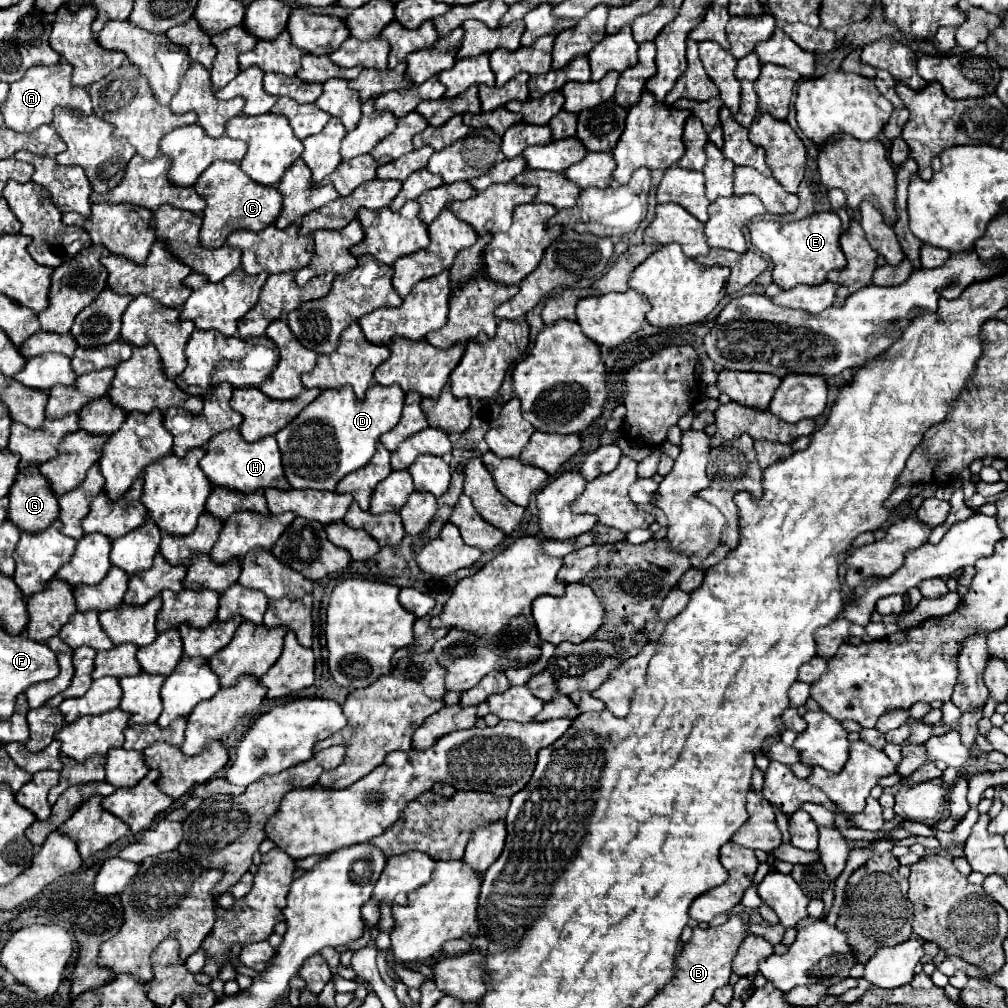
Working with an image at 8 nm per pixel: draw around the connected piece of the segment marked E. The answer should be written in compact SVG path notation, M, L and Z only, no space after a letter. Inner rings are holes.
M816 212L804 220L796 220L788 224L766 222L766 220L756 220L750 224L752 244L772 260L774 264L772 278L784 290L790 290L796 284L808 284L808 286L822 284L828 272L844 268L846 258L844 252L840 250L840 242L838 242L840 234L842 228L836 212Z

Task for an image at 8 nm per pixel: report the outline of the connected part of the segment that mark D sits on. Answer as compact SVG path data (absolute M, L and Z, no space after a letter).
M372 384L362 400L356 398L350 386L322 390L322 394L308 404L292 424L276 434L288 482L294 488L334 490L346 474L362 468L374 456L380 436L398 424L404 398L406 394L398 384Z

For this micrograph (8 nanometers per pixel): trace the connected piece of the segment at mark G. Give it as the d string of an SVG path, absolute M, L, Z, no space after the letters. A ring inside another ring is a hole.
M38 468L20 472L8 496L8 518L16 520L22 532L44 530L58 518L58 496L52 492L48 480L40 476Z

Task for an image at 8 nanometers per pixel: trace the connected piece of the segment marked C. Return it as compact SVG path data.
M216 160L216 164L212 164L212 168L208 168L208 172L202 172L200 180L194 184L196 192L200 196L206 198L206 210L204 214L204 222L202 222L202 230L200 230L200 240L204 244L204 248L220 248L226 244L226 238L230 232L234 230L252 230L252 232L260 232L266 226L270 226L280 210L282 210L282 194L278 192L276 186L262 186L262 184L254 184L252 178L248 178L240 164L236 162L224 162L224 160Z

